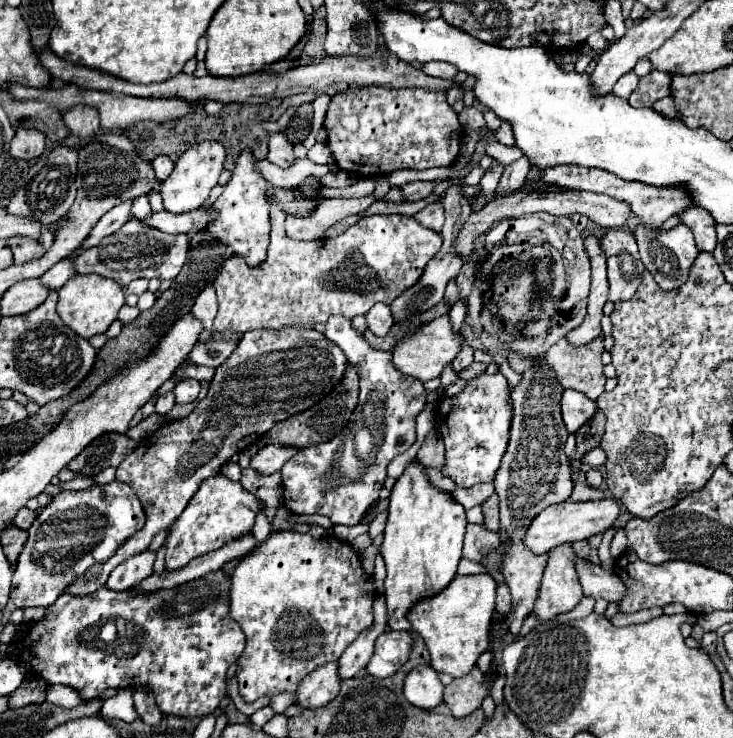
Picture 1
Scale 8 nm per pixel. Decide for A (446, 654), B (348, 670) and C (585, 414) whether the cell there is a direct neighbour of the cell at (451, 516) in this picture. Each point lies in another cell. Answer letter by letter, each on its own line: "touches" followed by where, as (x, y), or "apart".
A: touches (424, 597)
B: touches (387, 610)
C: apart

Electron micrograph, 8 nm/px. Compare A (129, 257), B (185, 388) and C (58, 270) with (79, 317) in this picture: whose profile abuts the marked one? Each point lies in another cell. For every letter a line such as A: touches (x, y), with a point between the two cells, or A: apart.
A: touches (102, 275)
B: apart
C: touches (65, 282)

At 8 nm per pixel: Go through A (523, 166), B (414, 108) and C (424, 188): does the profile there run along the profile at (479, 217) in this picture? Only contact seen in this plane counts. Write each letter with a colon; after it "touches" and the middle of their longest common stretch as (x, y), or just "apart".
A: touches (508, 193)
B: apart
C: apart

